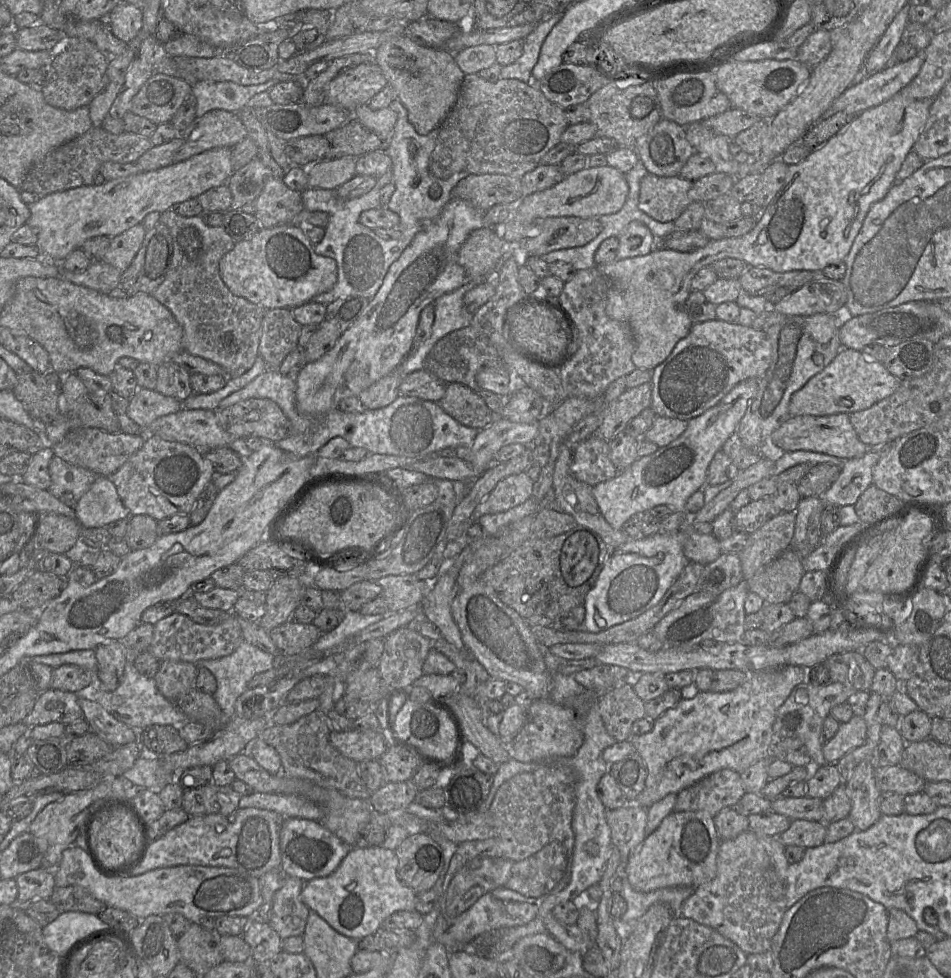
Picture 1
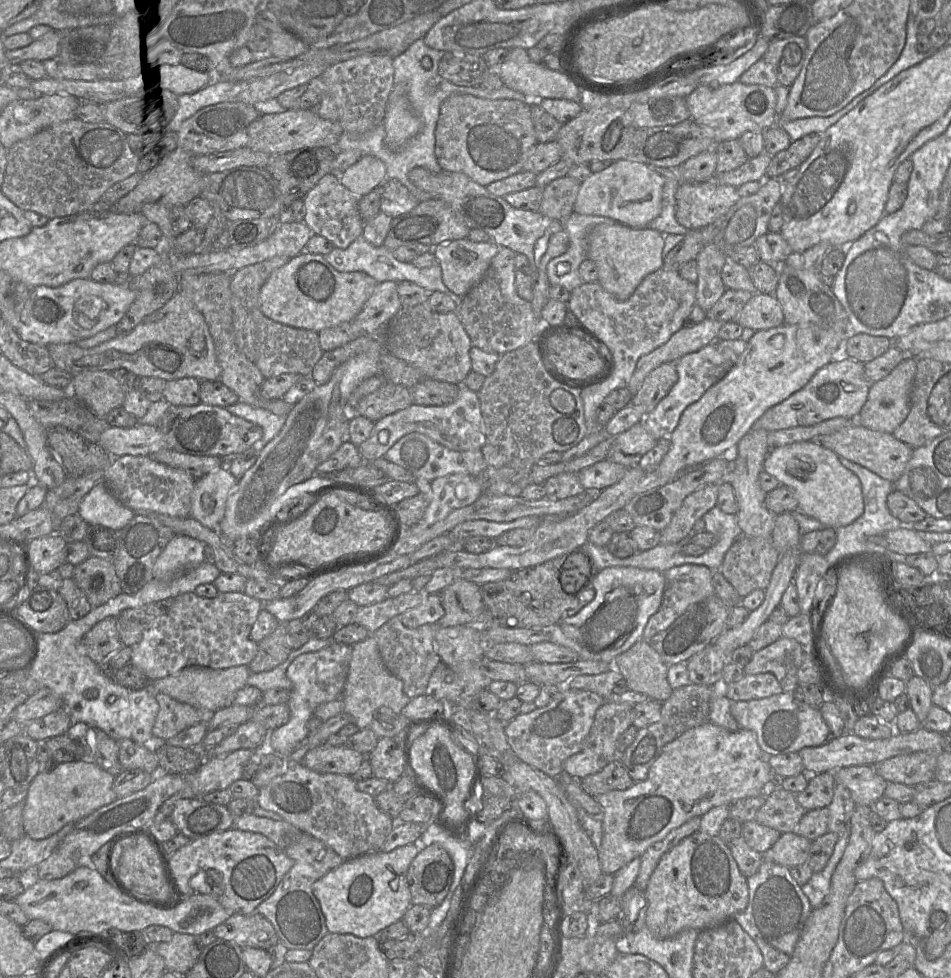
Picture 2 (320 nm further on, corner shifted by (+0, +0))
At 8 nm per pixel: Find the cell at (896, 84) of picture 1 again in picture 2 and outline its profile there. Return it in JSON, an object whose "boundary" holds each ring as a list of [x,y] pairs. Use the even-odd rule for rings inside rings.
{"boundary":[[[763,152],[754,158],[748,159],[744,164],[732,171],[715,174],[713,179],[719,184],[730,185],[736,188],[751,181],[763,182],[771,159],[772,156]]]}

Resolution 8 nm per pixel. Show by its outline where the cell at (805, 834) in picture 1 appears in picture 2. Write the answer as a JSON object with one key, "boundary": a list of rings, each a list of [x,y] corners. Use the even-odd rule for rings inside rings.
{"boundary":[[[795,832],[781,834],[780,838],[767,851],[763,860],[788,868],[807,863],[812,841]]]}

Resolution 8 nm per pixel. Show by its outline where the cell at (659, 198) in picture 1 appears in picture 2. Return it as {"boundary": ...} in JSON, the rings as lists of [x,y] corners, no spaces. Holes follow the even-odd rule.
{"boundary":[[[713,177],[701,183],[680,183],[675,193],[675,217],[688,230],[702,229],[723,217],[740,198],[736,187],[719,184]]]}

